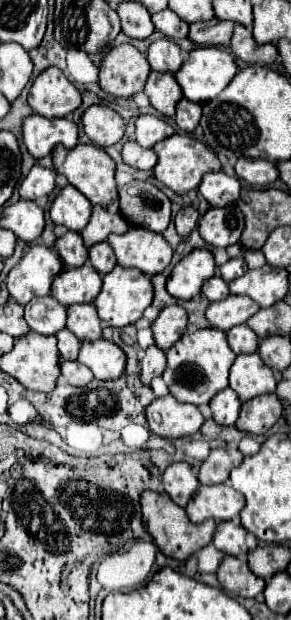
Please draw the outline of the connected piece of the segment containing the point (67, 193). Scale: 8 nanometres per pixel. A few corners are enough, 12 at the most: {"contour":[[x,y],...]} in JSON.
{"contour":[[66,185],[50,207],[50,219],[82,231],[92,203]]}

